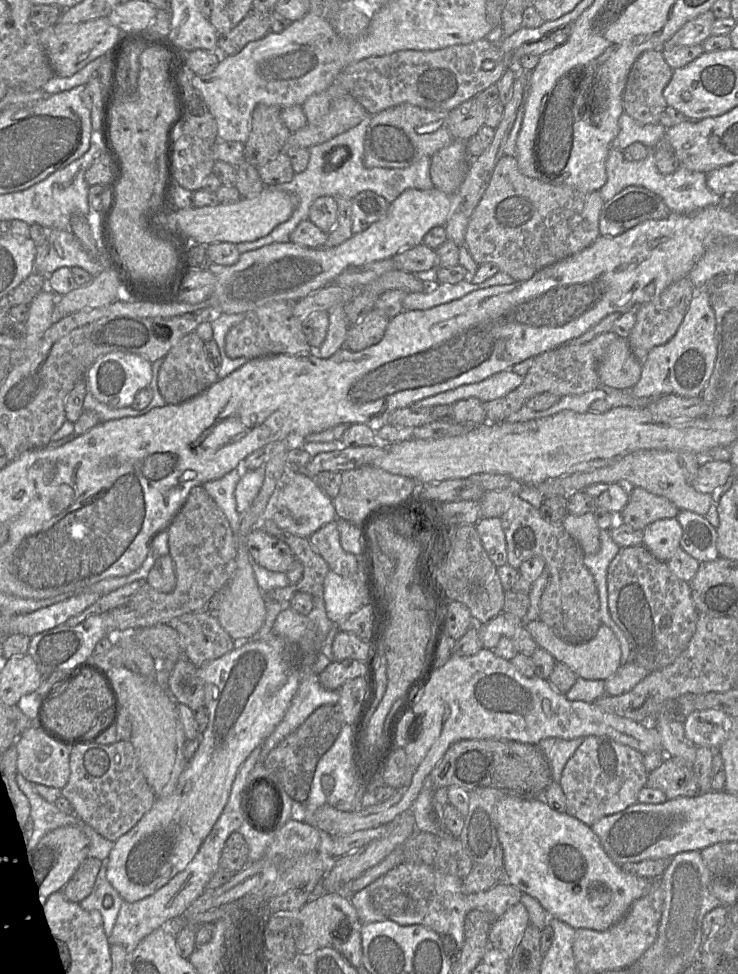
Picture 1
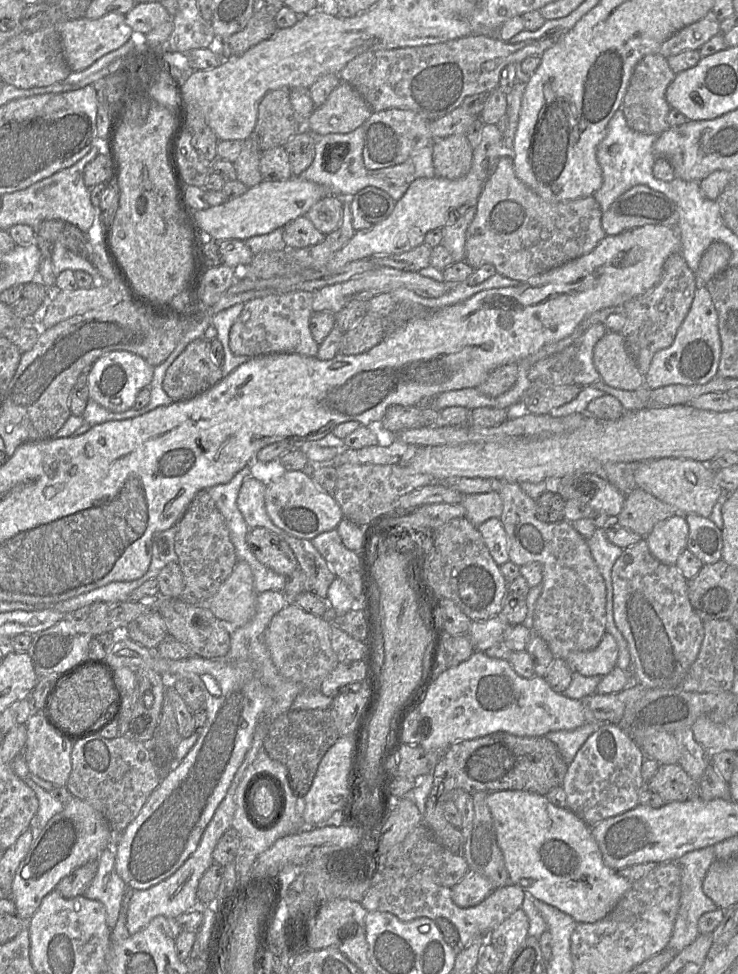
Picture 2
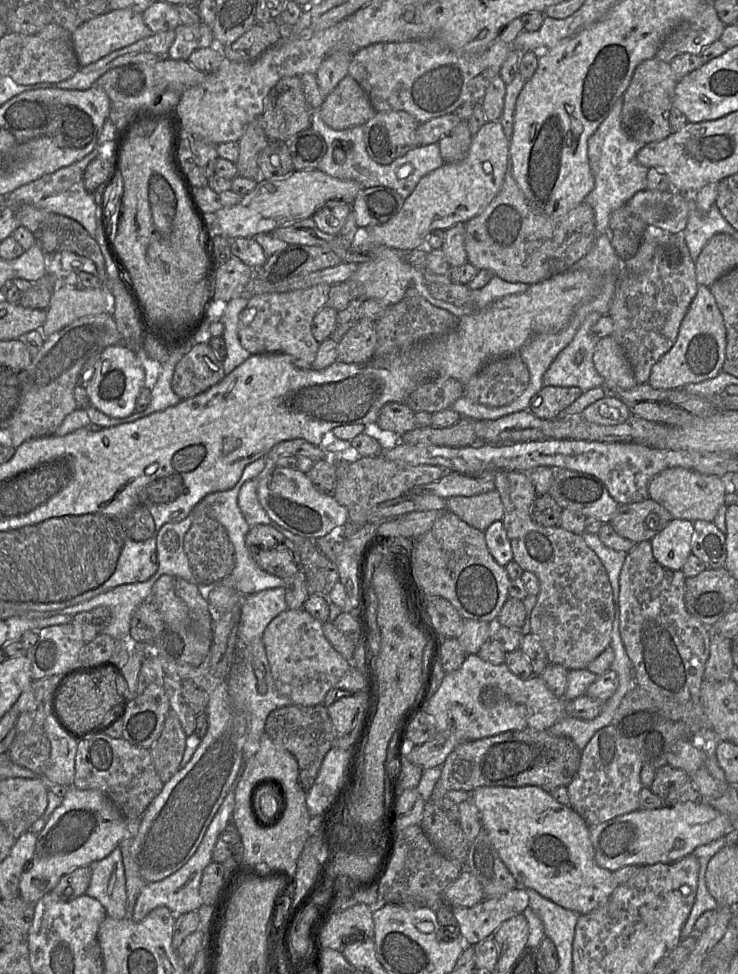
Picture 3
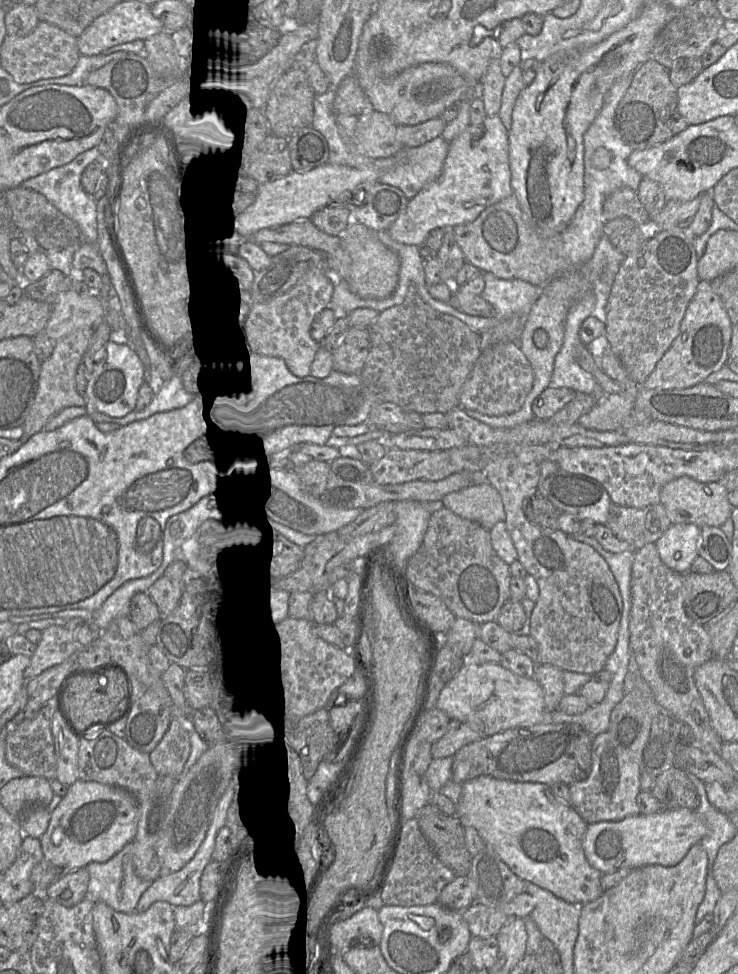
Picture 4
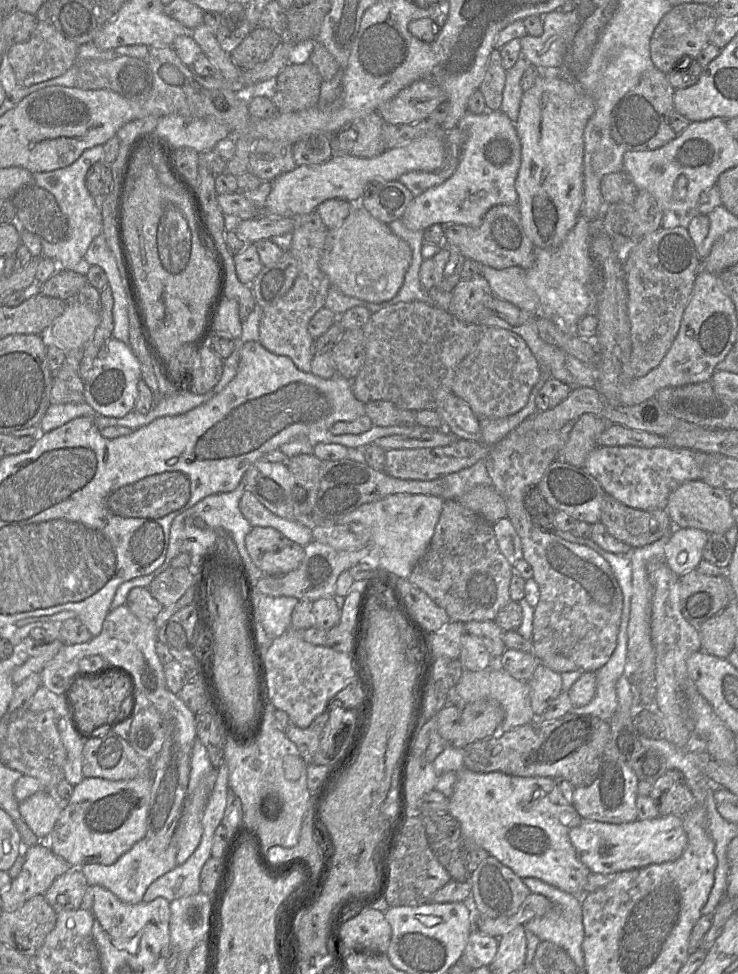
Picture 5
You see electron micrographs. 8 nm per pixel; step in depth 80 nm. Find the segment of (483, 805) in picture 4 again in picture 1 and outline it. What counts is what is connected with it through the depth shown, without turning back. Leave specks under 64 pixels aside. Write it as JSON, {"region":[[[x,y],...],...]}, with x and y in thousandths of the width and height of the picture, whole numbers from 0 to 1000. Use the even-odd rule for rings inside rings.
{"region":[[[688,817],[671,826],[671,848],[682,873],[682,901],[726,923],[745,941],[778,954],[820,956],[882,912],[883,903],[847,895],[817,873],[802,851],[744,829],[730,817]]]}

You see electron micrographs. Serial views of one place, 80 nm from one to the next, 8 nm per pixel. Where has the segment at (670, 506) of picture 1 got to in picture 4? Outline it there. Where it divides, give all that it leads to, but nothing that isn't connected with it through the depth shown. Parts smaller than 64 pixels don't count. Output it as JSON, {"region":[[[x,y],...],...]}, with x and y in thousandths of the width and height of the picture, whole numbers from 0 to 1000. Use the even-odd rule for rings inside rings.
{"region":[[[829,516],[820,539],[833,551],[864,565],[877,559],[888,559],[911,538],[904,525],[894,517],[858,522]]]}

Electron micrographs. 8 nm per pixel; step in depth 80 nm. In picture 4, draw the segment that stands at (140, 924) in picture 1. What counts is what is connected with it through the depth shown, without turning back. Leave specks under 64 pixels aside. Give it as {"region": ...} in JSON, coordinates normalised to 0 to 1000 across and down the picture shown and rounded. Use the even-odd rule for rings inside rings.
{"region":[[[317,797],[304,808],[299,821],[291,832],[287,843],[282,849],[278,860],[271,870],[266,874],[262,881],[243,894],[232,896],[226,899],[217,899],[206,909],[191,919],[183,935],[187,937],[196,936],[203,930],[213,925],[224,925],[236,931],[240,930],[259,930],[267,925],[272,924],[271,919],[271,901],[278,889],[287,884],[287,875],[291,869],[291,860],[295,852],[305,847],[305,840],[309,829],[316,817]]]}

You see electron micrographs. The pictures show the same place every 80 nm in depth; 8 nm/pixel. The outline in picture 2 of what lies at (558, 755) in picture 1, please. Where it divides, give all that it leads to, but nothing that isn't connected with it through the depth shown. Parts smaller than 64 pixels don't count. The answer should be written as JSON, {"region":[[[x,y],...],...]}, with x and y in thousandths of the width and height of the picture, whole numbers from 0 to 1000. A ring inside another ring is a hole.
{"region":[[[794,742],[776,749],[749,751],[737,756],[755,766],[764,781],[772,784],[797,757],[820,743],[829,742]]]}

